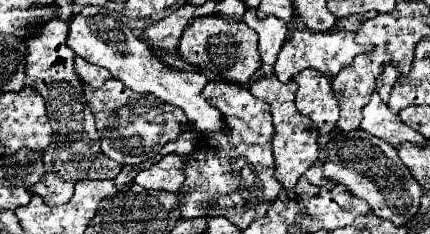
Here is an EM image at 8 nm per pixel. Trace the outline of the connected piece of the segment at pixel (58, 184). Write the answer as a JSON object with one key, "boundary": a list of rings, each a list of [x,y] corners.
{"boundary":[[[51,21],[47,23],[33,39],[27,41],[27,55],[25,55],[25,85],[37,89],[47,105],[49,121],[53,127],[53,143],[49,151],[43,155],[45,175],[29,187],[31,193],[43,197],[49,207],[63,205],[71,199],[73,187],[77,181],[83,179],[115,179],[121,171],[121,165],[113,159],[101,155],[99,149],[99,135],[95,129],[95,119],[85,107],[83,85],[73,71],[73,51],[67,47],[67,21]]]}

